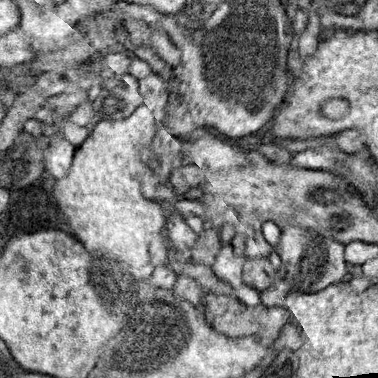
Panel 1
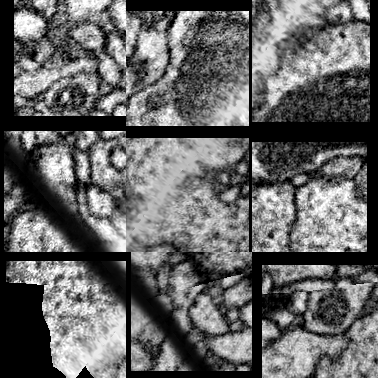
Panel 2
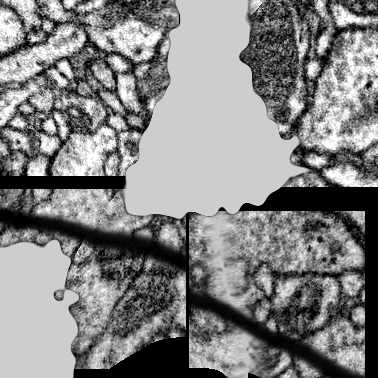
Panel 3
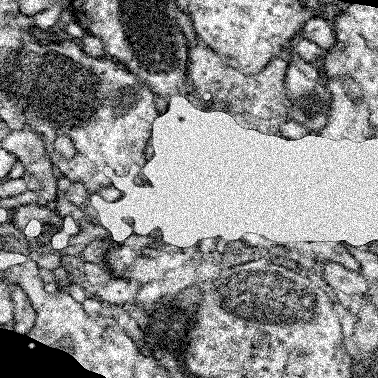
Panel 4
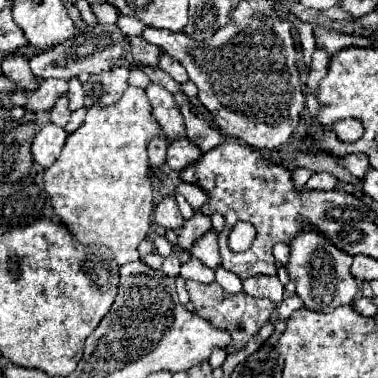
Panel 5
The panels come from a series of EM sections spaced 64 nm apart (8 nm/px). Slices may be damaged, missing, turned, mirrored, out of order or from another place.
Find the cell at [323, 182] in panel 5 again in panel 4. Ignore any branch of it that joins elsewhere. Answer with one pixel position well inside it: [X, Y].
[247, 20]

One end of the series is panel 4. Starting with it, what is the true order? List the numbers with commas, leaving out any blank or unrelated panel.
4, 2, 3, 1, 5

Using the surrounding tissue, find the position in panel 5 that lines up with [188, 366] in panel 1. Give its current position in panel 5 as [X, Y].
[170, 350]

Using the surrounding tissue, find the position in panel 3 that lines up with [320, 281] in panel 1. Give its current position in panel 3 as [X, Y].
[316, 320]

